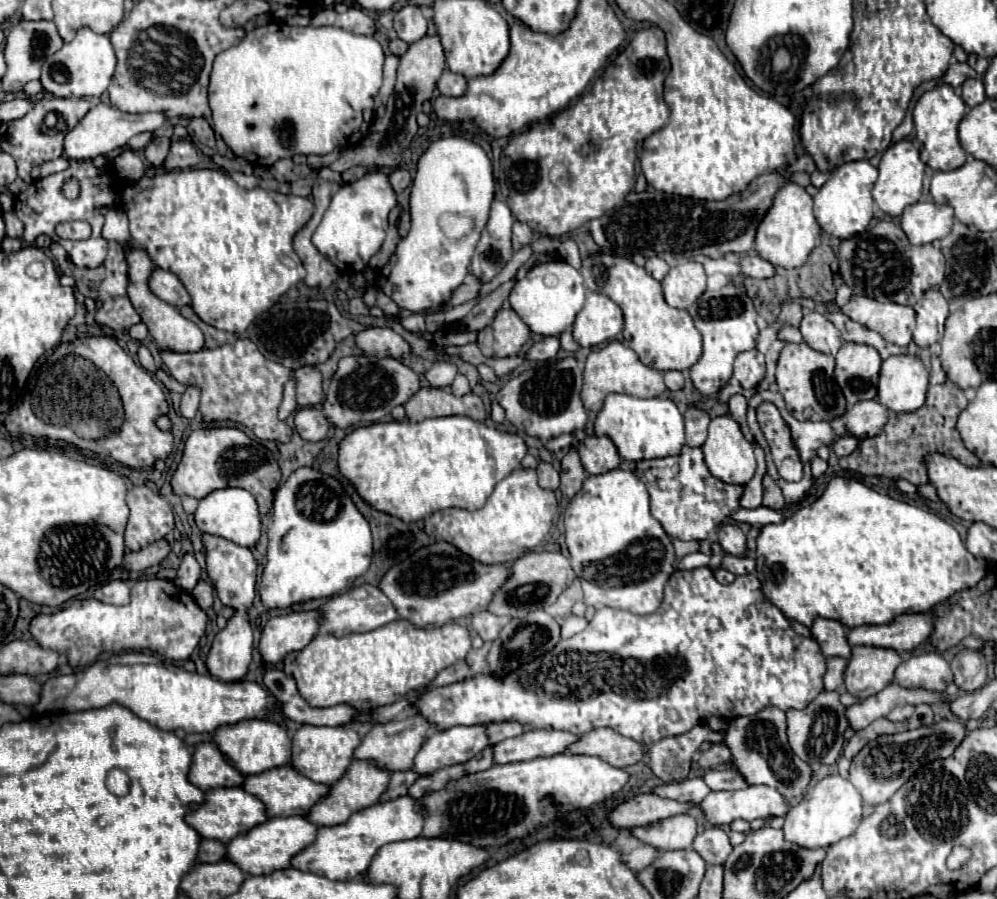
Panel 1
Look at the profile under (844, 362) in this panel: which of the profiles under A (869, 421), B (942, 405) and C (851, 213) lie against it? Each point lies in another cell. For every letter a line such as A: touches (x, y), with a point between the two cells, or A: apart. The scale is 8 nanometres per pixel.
A: touches (861, 400)
B: apart
C: apart

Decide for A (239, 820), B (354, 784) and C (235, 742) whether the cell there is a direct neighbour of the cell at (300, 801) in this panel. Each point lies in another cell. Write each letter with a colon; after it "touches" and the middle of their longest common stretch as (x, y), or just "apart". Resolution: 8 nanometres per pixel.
A: touches (258, 798)
B: touches (319, 800)
C: touches (268, 769)

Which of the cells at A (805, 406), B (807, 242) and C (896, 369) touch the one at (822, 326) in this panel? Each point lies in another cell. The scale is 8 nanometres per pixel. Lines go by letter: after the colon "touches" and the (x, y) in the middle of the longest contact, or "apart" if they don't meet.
A: touches (817, 350)
B: apart
C: apart

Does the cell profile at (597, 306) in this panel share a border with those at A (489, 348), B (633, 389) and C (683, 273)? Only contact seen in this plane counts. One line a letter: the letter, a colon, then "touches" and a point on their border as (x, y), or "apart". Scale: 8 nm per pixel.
A: apart
B: touches (603, 343)
C: apart

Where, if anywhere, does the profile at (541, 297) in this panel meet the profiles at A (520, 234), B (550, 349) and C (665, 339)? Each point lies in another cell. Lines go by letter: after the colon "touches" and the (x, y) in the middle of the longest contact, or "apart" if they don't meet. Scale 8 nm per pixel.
A: apart
B: touches (550, 335)
C: touches (583, 280)

